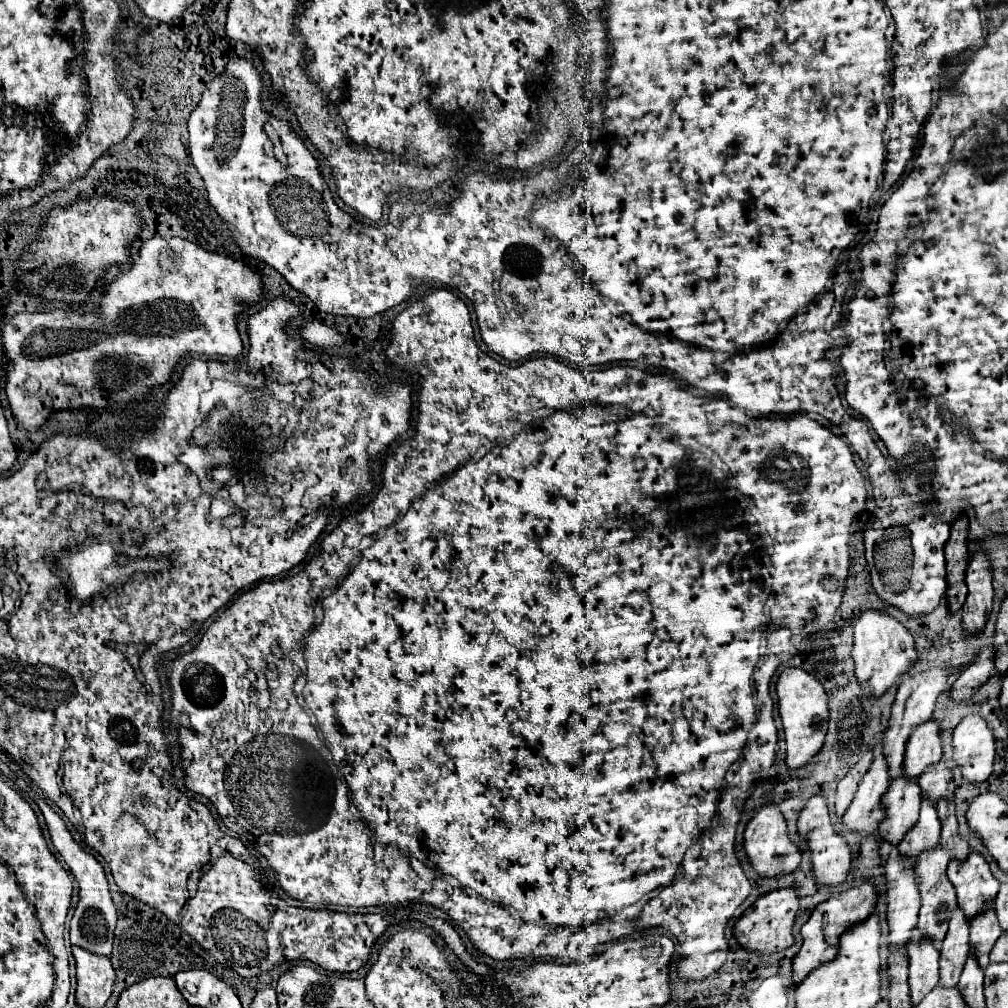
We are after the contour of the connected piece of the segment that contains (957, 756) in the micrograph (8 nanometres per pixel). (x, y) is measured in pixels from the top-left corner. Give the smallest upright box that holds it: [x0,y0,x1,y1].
[952,714,996,784]

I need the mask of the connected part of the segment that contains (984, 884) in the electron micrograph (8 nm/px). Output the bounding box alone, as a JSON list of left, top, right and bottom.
[946,852,1000,920]

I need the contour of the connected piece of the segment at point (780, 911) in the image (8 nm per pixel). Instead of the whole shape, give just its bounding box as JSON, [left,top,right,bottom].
[734,888,800,954]

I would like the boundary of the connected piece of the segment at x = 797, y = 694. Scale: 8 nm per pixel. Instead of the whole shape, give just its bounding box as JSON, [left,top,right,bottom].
[778,668,828,770]

